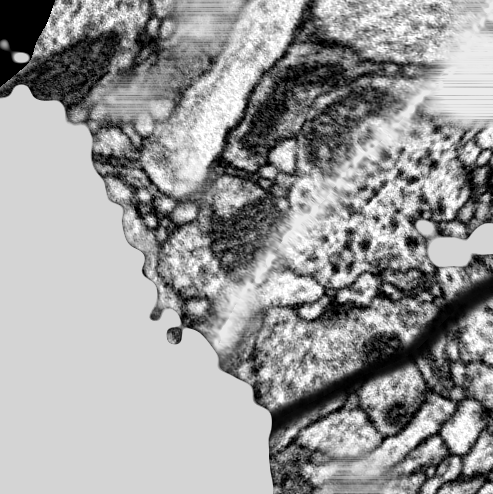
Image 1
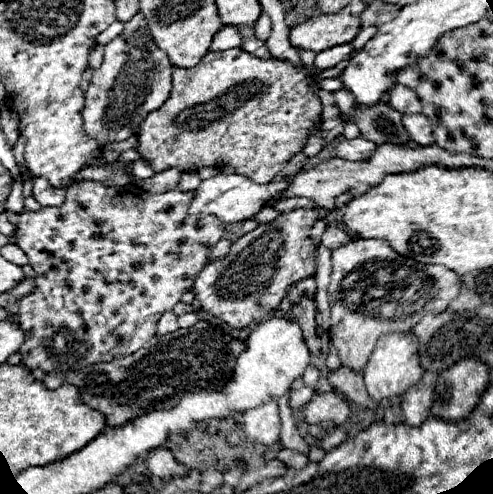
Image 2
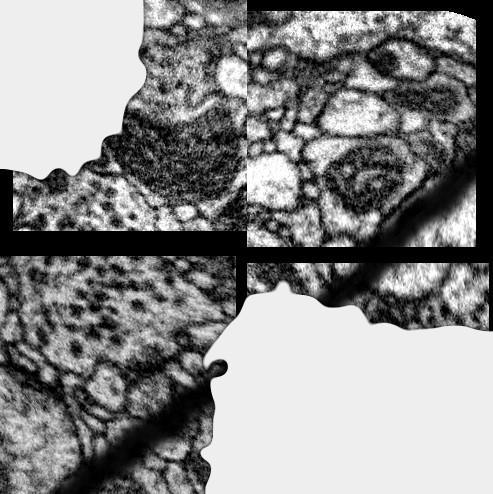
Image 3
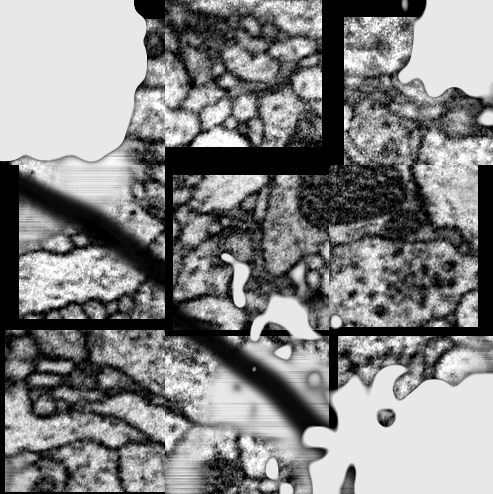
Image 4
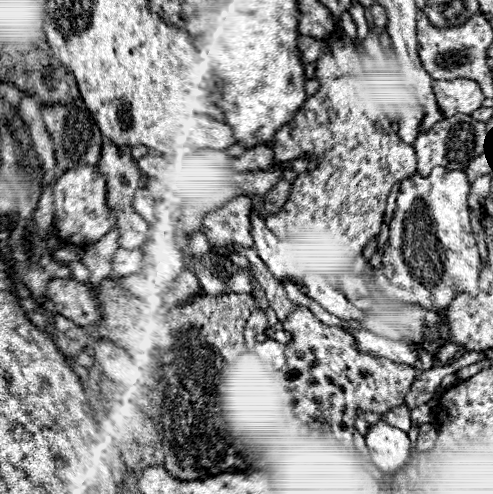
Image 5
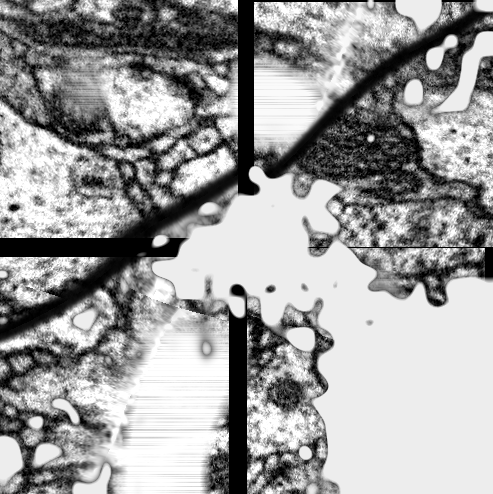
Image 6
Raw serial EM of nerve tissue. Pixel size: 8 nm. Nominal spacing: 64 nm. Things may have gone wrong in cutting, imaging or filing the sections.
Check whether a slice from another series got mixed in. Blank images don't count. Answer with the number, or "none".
none

